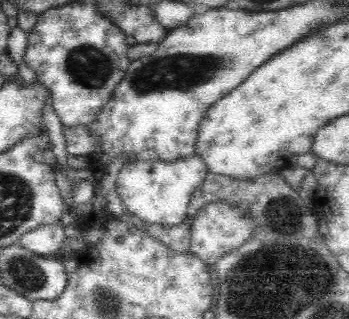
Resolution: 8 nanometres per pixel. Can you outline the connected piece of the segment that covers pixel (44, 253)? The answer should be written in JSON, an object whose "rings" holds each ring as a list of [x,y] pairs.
{"rings":[[[56,222],[36,228],[20,238],[17,244],[42,257],[60,257],[68,231],[61,222]]]}

